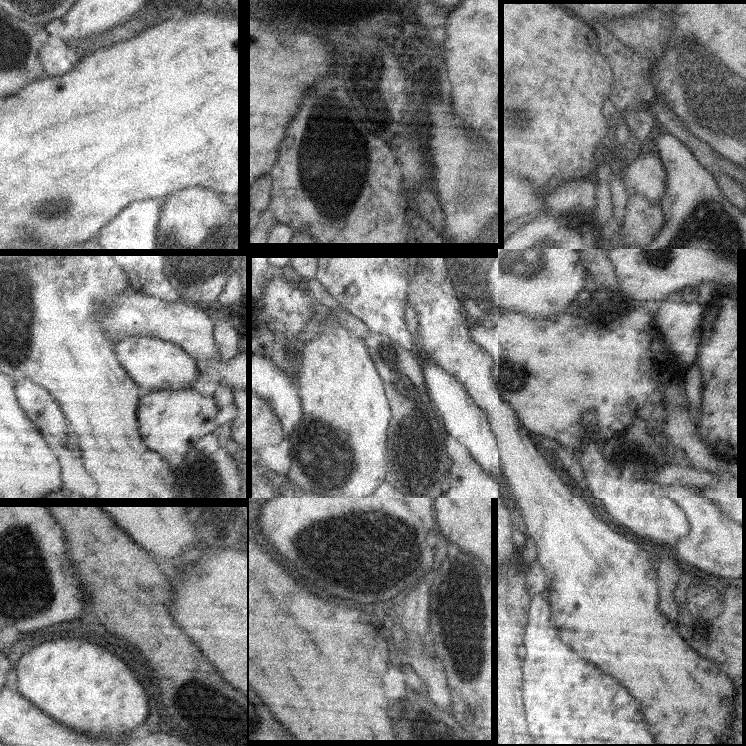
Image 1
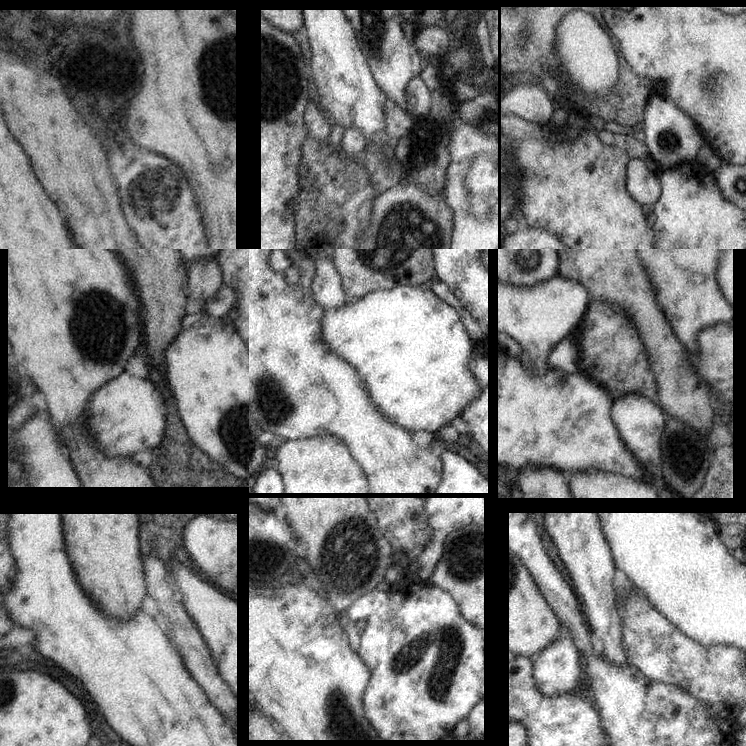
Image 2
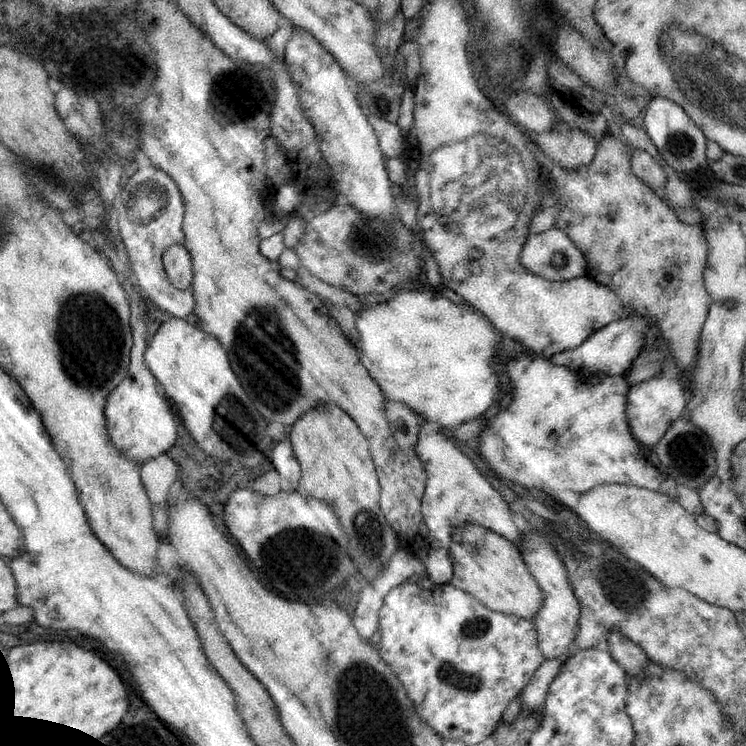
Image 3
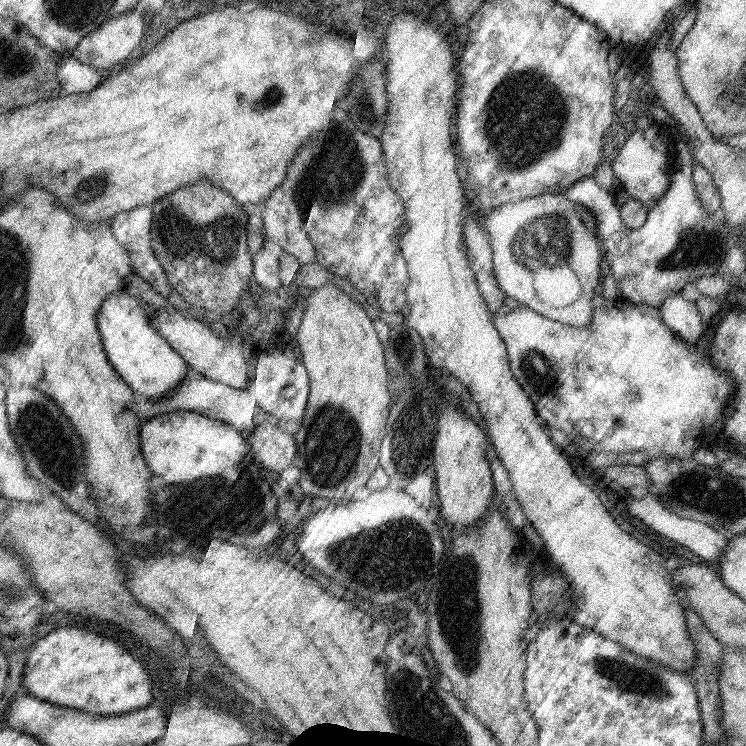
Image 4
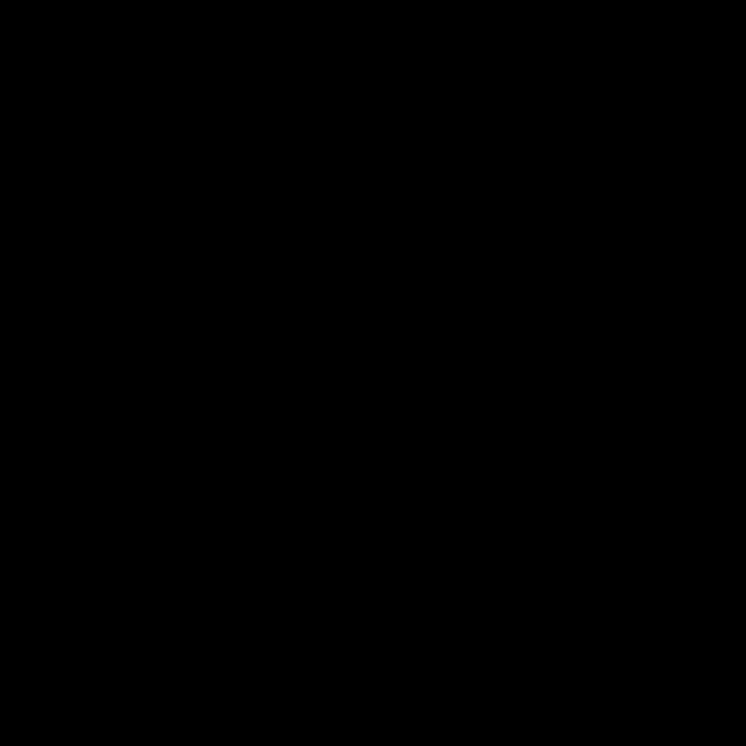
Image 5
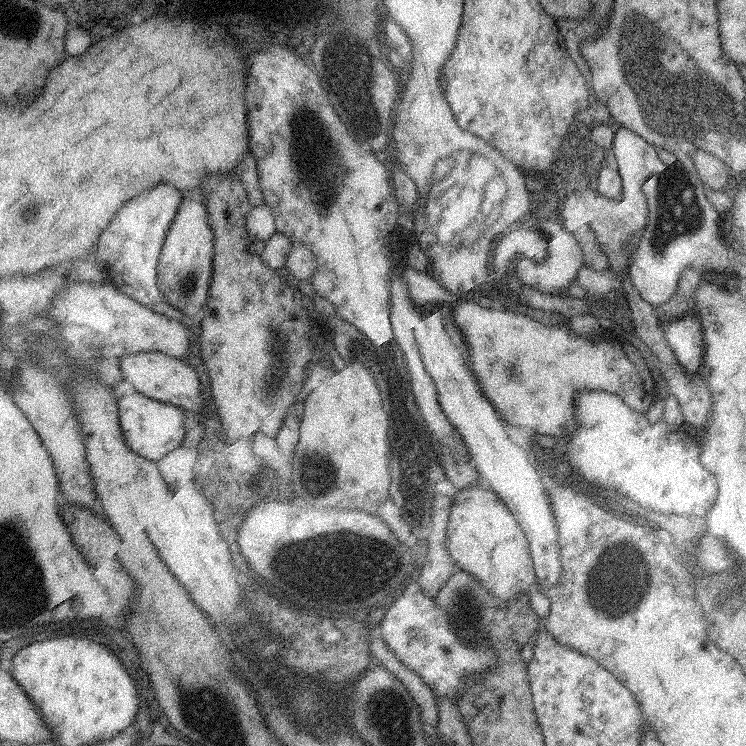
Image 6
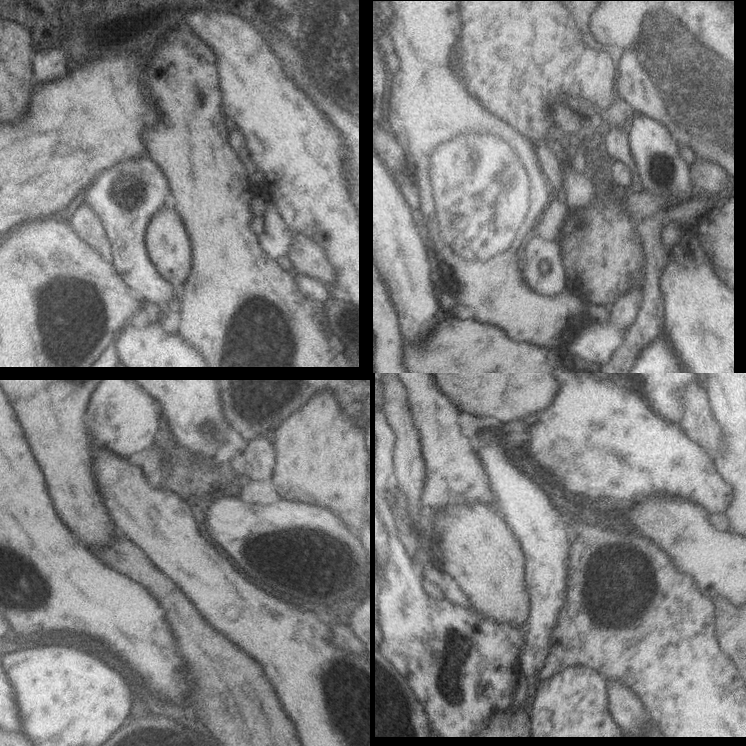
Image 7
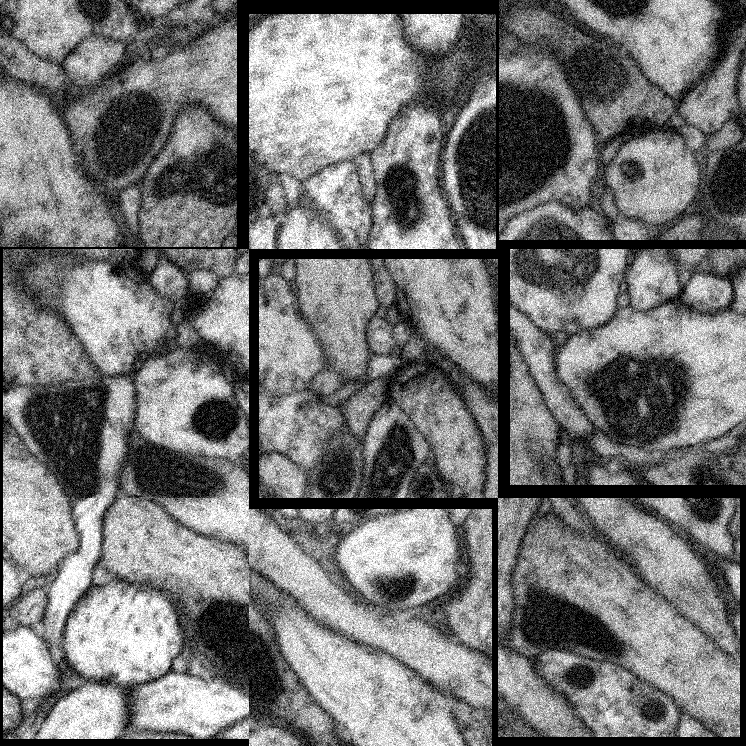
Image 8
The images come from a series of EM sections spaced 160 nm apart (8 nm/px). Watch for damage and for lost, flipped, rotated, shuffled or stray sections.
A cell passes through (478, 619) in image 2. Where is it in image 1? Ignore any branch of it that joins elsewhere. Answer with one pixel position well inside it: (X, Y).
(469, 508)

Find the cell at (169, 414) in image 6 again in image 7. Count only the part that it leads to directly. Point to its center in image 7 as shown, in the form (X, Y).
(123, 418)

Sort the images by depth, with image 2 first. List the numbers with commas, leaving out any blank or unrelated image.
2, 3, 7, 6, 1, 4, 8

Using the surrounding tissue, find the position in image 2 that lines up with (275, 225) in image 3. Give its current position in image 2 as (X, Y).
(316, 234)

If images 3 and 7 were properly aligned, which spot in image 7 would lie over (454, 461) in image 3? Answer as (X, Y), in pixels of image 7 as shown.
(461, 453)

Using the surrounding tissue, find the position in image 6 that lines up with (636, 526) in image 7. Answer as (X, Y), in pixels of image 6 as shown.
(629, 521)

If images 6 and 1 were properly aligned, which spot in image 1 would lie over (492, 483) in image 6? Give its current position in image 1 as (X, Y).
(489, 481)

